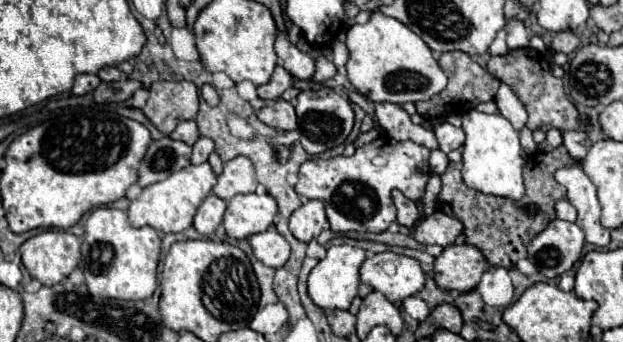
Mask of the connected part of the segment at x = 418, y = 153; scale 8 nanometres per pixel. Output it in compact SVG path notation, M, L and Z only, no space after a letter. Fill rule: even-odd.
M388 135L374 139L350 157L338 155L332 159L306 161L300 167L296 193L306 199L320 199L326 205L326 217L334 233L344 231L372 231L382 233L392 221L396 221L396 207L390 199L390 191L402 191L410 201L418 201L424 195L424 187L430 179L428 167L430 149L414 141L396 141Z

